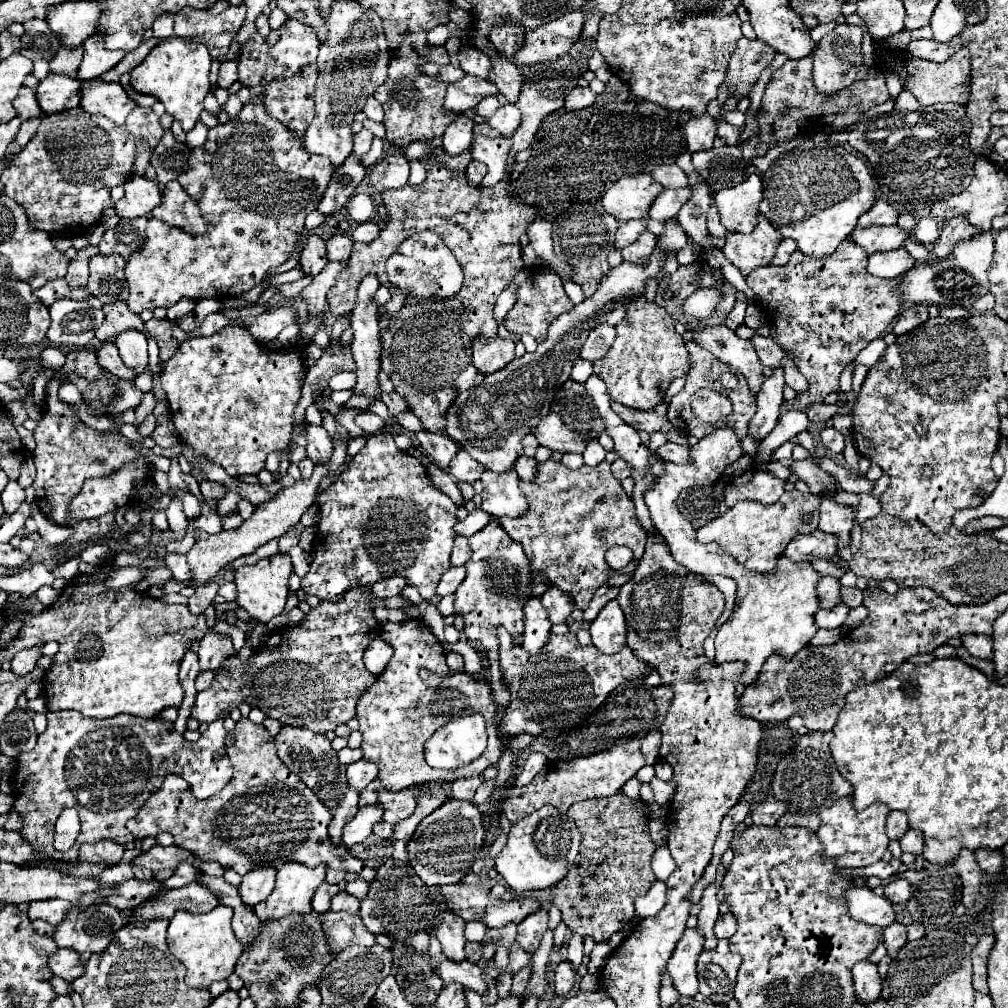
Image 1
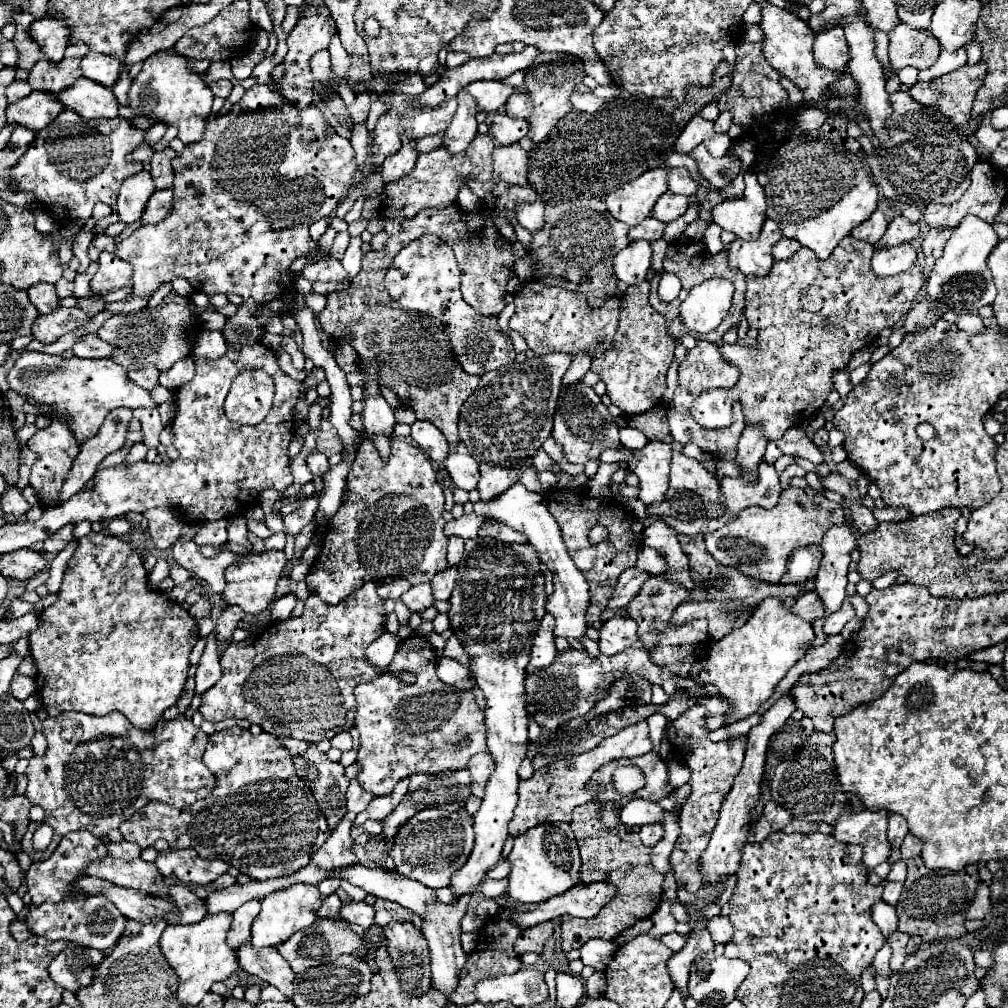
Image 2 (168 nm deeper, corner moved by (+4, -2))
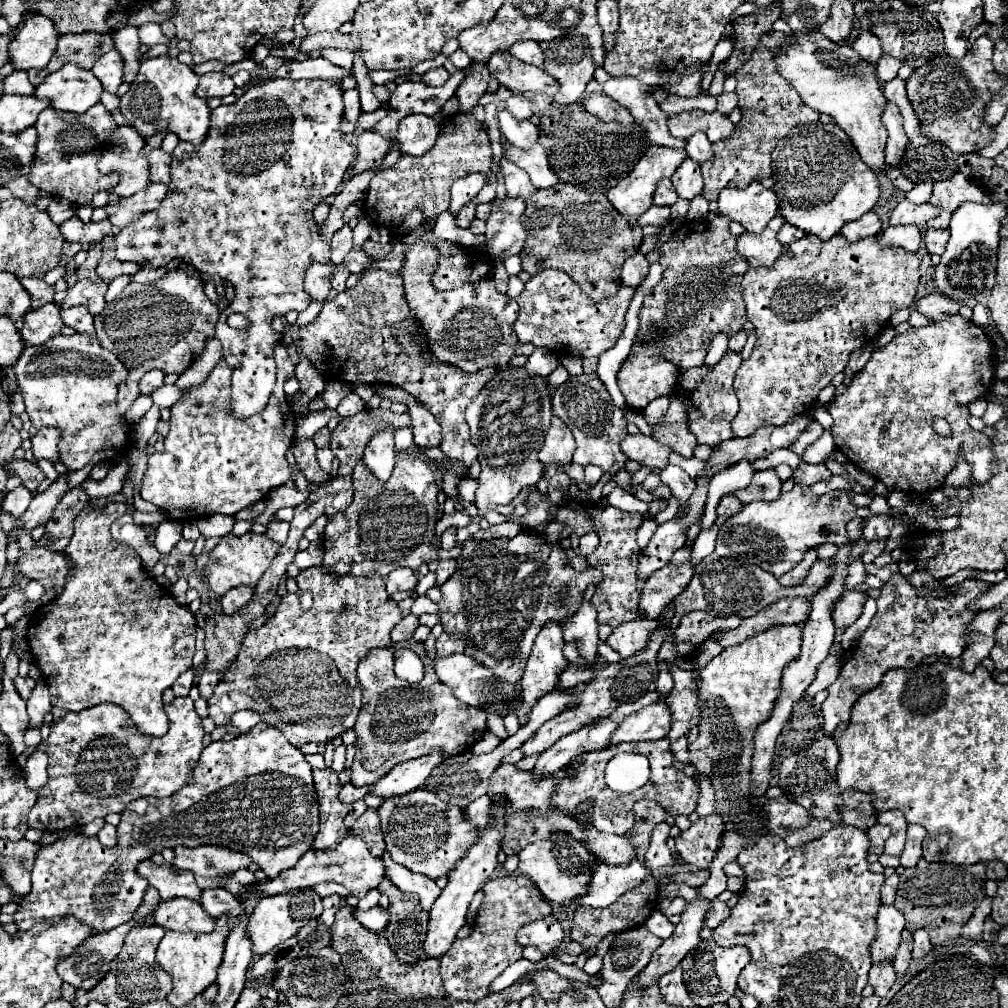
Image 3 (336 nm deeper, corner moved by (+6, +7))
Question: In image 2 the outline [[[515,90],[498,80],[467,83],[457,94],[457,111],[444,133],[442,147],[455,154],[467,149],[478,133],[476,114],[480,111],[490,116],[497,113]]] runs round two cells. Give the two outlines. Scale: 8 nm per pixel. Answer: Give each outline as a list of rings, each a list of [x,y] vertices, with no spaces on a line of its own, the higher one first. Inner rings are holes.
[[[480,80],[467,83],[461,93],[470,94],[474,98],[478,112],[483,111],[491,116],[506,104],[506,100],[515,90],[515,87],[502,84],[498,80]]]
[[[457,94],[457,111],[442,139],[444,149],[458,154],[469,147],[478,133],[477,113],[478,108],[475,108],[474,98],[470,94]]]

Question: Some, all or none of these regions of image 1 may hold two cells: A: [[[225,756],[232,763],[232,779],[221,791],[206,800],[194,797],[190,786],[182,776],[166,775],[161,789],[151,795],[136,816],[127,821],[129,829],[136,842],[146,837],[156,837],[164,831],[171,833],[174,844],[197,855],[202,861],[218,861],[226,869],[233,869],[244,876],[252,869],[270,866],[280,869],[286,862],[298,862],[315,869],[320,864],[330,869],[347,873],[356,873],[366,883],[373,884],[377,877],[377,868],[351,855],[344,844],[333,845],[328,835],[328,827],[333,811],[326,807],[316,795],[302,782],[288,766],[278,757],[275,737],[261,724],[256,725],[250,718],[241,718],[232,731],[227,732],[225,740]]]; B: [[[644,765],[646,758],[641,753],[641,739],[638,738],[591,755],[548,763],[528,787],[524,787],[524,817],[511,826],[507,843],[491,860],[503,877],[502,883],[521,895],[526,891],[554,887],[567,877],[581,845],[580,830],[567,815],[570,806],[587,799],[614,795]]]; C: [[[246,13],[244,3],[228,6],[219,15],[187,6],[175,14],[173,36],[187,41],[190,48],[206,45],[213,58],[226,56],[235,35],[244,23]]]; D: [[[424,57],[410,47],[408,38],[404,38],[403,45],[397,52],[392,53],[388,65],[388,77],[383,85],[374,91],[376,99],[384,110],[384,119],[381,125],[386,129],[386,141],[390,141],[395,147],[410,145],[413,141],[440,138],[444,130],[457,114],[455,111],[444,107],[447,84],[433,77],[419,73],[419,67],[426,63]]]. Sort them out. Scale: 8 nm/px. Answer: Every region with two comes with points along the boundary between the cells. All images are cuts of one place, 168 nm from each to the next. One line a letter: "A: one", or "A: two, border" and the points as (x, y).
A: one
B: two, border (566, 814), (550, 804), (544, 804), (524, 817)
C: one
D: one

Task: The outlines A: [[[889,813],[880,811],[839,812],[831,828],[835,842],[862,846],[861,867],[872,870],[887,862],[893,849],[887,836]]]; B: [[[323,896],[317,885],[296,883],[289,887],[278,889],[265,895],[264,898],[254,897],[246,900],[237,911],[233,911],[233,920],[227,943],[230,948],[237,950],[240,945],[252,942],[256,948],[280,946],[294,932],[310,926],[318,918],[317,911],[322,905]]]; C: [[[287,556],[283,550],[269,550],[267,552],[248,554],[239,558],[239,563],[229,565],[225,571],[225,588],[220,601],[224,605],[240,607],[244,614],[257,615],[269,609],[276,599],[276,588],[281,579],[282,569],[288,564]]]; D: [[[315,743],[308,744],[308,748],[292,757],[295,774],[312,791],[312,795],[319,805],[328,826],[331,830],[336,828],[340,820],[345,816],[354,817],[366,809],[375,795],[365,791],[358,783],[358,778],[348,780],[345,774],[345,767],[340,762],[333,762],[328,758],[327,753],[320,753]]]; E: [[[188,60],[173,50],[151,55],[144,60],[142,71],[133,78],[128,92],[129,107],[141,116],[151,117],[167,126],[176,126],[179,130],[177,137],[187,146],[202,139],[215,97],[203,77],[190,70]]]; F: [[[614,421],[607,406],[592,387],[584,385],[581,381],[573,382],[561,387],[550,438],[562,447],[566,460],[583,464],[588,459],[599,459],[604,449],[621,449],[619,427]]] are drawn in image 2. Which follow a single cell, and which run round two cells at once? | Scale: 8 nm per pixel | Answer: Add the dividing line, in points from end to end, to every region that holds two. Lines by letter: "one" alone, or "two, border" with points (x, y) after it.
A: one
B: two, border (262, 898), (260, 909), (251, 922), (251, 941)
C: one
D: two, border (350, 780), (344, 793), (345, 807), (348, 814)
E: one
F: one

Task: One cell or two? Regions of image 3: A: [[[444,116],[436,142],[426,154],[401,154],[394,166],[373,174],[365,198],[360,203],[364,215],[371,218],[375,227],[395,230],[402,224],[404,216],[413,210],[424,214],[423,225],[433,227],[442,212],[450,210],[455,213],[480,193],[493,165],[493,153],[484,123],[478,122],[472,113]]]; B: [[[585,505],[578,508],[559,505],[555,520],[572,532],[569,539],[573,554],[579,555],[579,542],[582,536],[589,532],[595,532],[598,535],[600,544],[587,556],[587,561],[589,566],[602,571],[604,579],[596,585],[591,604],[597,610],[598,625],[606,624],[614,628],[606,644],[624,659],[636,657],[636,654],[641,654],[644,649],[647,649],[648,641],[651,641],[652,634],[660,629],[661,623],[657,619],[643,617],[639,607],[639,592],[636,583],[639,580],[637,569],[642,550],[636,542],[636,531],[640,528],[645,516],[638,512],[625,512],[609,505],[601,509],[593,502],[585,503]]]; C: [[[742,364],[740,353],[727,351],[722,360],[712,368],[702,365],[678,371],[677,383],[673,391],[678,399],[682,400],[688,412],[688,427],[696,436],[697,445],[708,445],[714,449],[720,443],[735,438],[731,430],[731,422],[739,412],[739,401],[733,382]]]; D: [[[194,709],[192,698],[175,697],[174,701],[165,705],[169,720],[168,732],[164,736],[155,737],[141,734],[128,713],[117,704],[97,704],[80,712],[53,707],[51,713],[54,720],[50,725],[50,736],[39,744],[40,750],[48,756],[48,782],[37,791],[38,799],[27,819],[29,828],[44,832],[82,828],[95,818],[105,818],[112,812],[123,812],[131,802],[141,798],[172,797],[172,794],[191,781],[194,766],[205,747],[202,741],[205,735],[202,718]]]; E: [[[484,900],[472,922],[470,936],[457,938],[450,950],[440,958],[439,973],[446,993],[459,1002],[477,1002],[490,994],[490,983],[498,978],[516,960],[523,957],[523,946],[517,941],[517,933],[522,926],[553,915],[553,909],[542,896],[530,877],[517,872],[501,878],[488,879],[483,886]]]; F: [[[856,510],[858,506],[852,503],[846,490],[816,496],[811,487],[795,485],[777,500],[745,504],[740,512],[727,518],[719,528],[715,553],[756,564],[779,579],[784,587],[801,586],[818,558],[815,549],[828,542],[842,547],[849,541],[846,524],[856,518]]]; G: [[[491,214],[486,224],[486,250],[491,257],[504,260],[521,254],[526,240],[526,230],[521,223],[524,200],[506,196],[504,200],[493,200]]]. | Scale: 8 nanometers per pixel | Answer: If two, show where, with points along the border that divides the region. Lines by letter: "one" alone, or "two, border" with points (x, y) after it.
A: two, border (484, 177), (480, 172), (474, 172), (456, 179), (450, 186), (449, 209)
B: two, border (642, 617), (625, 621), (614, 628)
C: one
D: one
E: one
F: two, border (814, 549), (810, 548), (797, 564), (779, 579)
G: one

